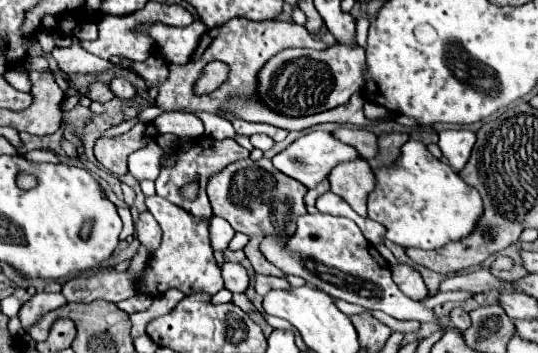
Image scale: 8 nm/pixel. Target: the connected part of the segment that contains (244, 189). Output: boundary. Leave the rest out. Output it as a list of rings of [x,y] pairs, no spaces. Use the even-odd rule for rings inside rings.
[[[241,159],[231,165],[227,165],[223,171],[215,173],[211,181],[207,181],[207,197],[211,201],[213,215],[223,217],[229,221],[229,225],[235,231],[241,231],[249,235],[249,243],[245,247],[245,257],[253,265],[255,273],[263,275],[277,275],[283,277],[283,271],[279,271],[275,265],[267,263],[265,257],[259,251],[259,243],[267,235],[279,235],[279,237],[289,237],[295,231],[295,221],[301,213],[305,211],[303,197],[307,193],[307,187],[301,185],[299,181],[283,175],[273,167],[269,159]]]

